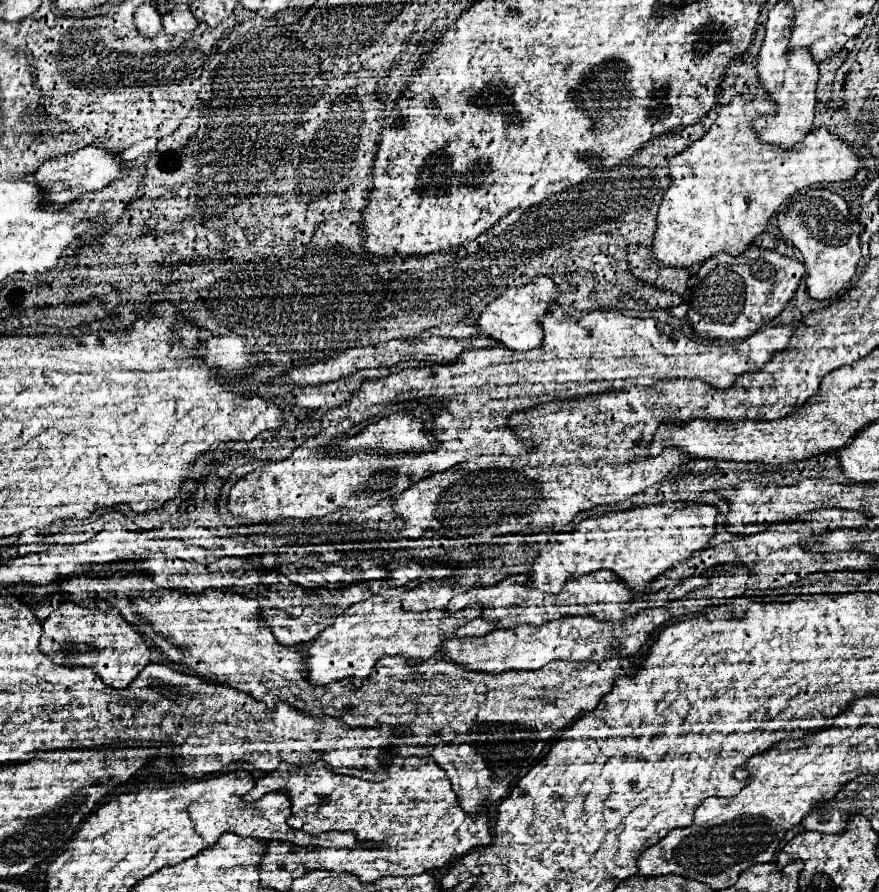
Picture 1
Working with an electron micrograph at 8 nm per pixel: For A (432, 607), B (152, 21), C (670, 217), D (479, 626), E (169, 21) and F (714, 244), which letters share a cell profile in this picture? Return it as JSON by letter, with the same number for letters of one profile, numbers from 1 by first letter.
{"A":1,"B":2,"C":3,"D":4,"E":5,"F":3}

